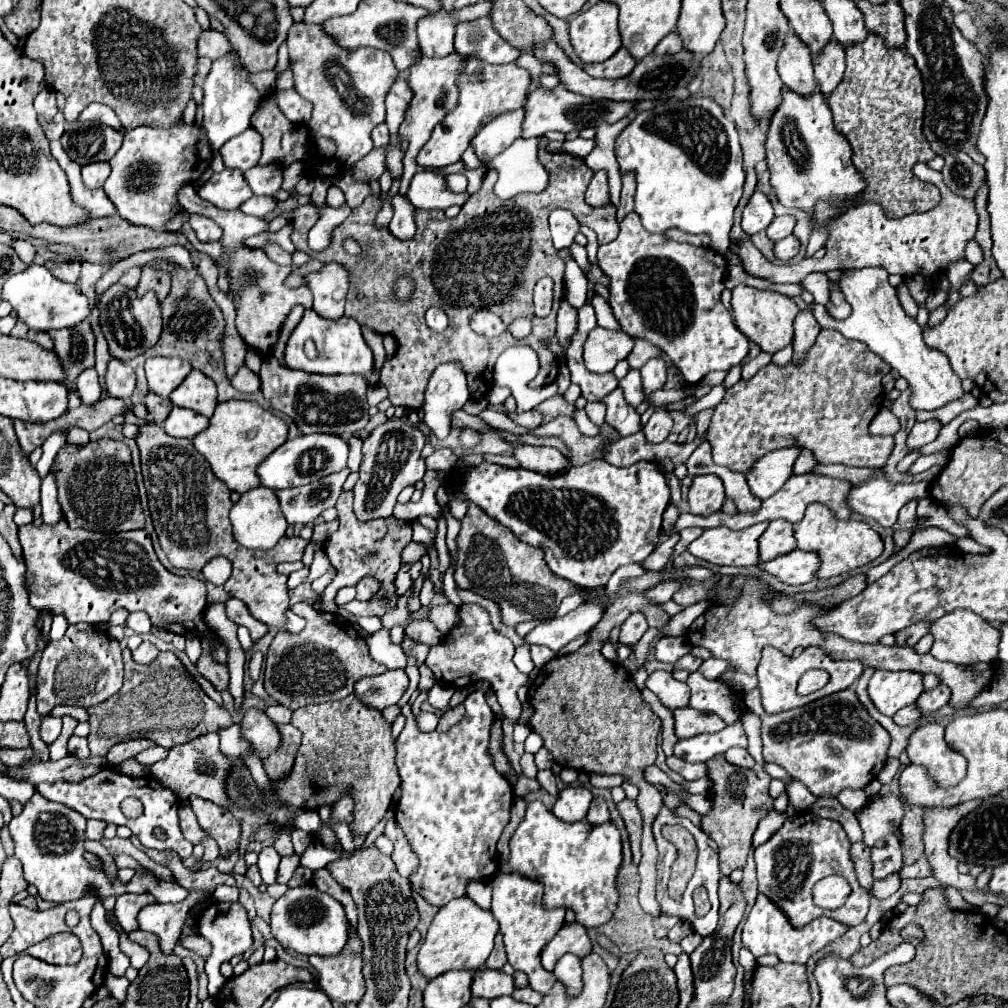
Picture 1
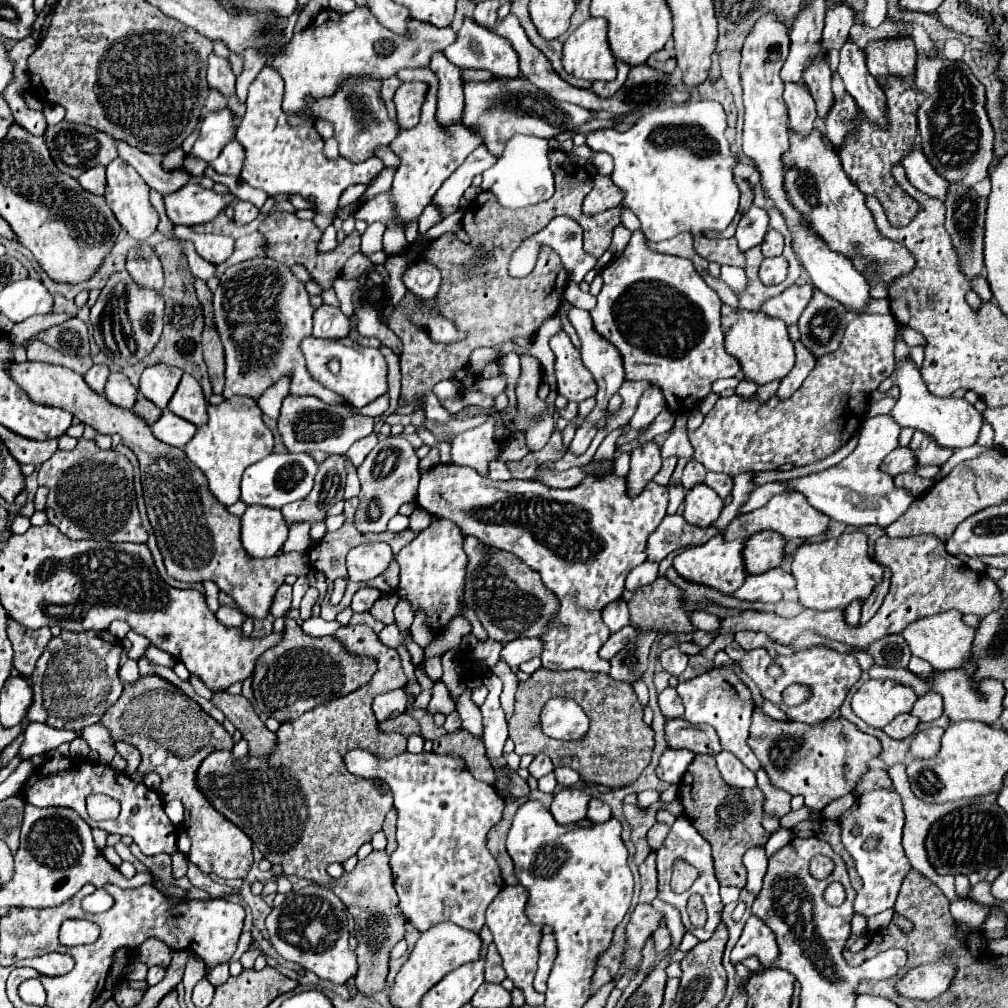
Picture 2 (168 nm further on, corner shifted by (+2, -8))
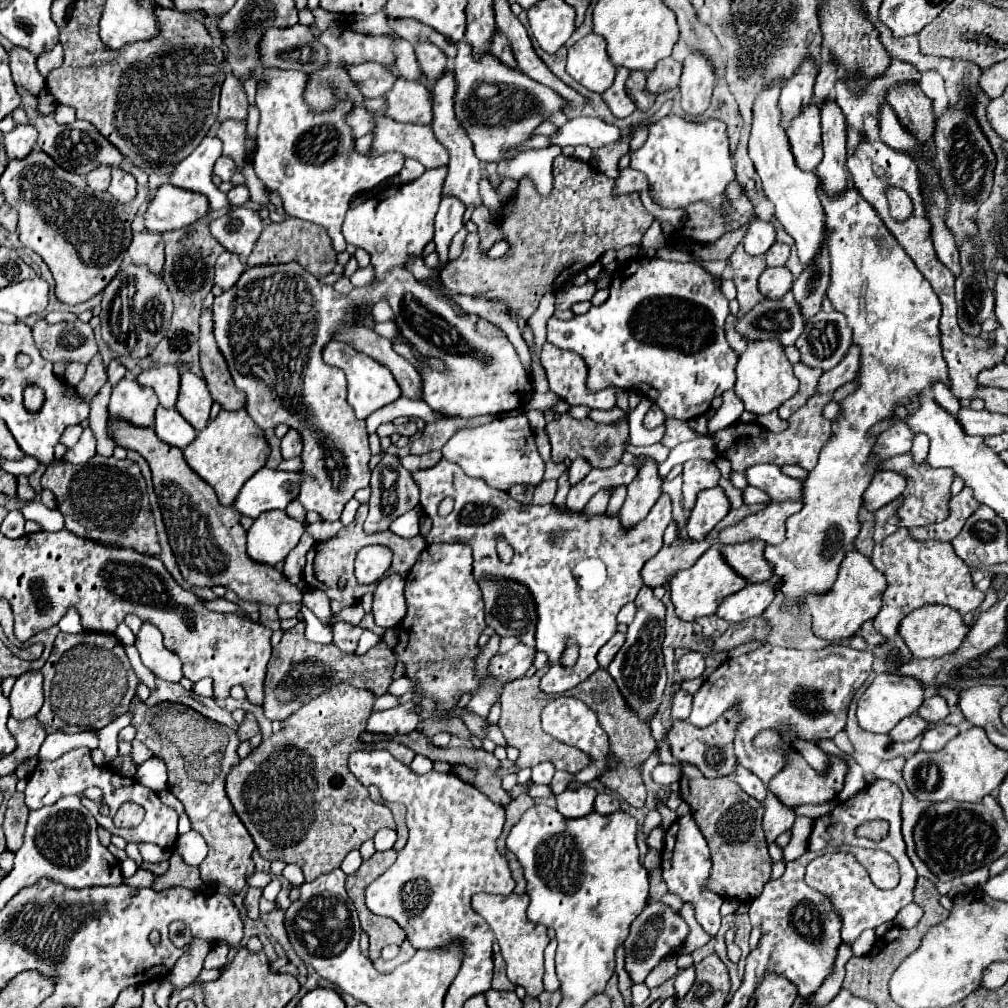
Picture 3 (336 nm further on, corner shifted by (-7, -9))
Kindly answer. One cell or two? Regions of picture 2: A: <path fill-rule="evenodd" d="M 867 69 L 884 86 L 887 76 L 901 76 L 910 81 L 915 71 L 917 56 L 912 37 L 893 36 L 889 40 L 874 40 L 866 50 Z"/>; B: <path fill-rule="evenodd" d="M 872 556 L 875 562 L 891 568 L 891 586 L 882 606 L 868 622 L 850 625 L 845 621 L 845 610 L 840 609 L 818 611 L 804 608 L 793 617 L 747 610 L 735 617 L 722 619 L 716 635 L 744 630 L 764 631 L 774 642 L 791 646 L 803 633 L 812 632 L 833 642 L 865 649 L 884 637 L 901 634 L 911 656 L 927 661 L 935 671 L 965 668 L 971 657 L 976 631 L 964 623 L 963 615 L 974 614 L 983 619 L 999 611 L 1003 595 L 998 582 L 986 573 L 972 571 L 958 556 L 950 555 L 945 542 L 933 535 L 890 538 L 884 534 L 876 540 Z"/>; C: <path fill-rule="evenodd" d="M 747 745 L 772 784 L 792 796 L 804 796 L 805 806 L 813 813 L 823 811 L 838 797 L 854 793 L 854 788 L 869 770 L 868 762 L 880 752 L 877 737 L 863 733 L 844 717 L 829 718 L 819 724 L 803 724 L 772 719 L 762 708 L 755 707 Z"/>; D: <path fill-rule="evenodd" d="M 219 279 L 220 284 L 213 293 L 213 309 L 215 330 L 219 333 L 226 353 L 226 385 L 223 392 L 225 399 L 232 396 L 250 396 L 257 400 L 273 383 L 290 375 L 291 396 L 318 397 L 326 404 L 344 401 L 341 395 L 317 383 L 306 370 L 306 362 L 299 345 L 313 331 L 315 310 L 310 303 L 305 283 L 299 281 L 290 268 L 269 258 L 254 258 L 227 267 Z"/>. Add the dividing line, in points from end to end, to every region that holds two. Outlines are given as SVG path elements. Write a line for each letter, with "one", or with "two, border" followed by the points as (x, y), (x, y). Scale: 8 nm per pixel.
A: one
B: two, border (963, 614), (958, 610), (950, 609), (932, 616), (925, 616), (914, 620), (901, 633)
C: one
D: one

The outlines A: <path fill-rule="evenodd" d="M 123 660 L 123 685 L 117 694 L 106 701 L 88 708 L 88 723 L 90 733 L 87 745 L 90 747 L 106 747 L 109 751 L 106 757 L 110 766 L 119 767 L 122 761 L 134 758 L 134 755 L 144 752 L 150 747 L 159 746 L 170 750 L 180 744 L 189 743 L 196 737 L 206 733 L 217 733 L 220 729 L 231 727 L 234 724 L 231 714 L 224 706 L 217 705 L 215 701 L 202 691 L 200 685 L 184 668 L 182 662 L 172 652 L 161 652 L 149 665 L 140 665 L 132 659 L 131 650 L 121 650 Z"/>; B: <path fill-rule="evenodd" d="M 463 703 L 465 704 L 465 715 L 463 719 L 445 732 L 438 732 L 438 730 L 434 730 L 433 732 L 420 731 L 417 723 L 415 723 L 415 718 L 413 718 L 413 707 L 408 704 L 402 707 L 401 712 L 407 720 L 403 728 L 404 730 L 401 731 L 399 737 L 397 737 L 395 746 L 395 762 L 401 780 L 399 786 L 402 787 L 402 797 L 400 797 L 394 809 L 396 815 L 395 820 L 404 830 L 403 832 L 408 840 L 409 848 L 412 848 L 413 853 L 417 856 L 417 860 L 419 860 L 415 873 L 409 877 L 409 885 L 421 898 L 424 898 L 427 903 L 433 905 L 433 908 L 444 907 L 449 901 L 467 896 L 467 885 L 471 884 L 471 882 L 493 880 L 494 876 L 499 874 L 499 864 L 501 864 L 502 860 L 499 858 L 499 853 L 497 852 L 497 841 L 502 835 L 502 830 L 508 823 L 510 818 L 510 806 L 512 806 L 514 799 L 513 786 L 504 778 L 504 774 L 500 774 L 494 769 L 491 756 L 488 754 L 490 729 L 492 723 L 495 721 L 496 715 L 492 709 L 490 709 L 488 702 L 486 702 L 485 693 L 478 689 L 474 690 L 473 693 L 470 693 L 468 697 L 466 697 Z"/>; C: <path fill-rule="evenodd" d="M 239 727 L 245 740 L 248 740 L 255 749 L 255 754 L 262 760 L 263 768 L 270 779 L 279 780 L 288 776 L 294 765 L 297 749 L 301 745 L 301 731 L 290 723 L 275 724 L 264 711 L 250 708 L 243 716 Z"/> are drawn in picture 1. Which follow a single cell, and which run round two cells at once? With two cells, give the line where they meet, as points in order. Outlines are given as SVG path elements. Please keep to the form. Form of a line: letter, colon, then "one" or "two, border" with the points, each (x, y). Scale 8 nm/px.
A: two, border (156, 745), (149, 738), (138, 737), (117, 742), (109, 751)
B: one
C: two, border (276, 725), (275, 727), (280, 735), (279, 745), (262, 760)

